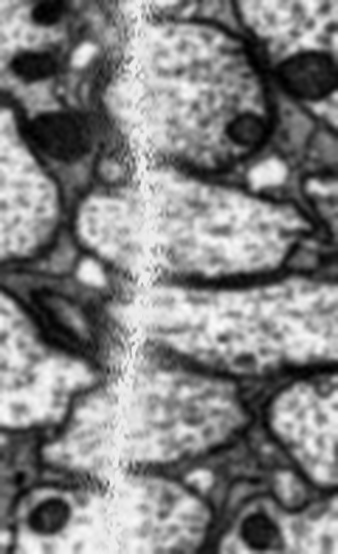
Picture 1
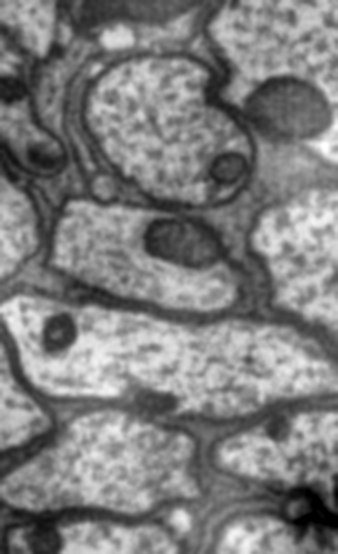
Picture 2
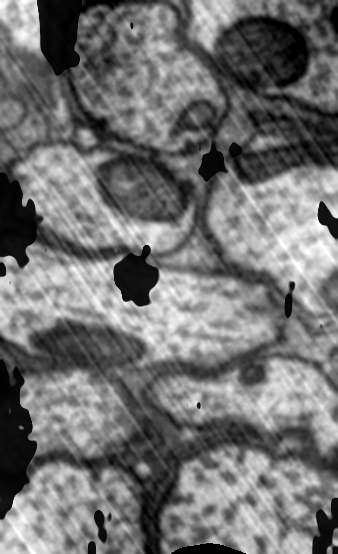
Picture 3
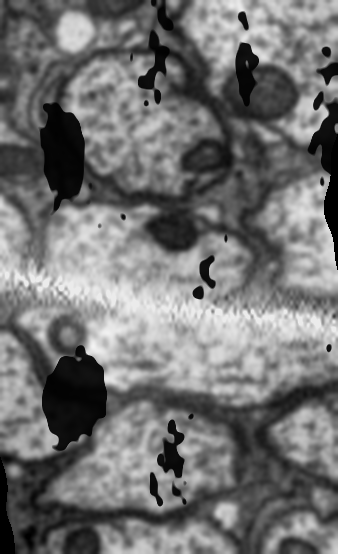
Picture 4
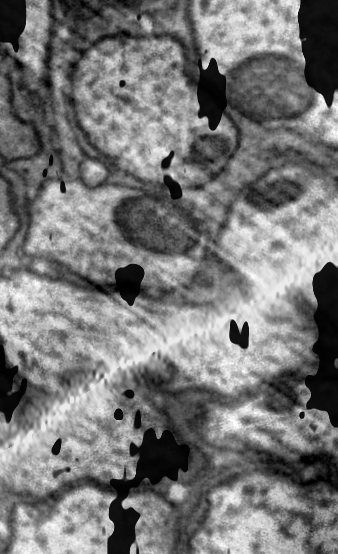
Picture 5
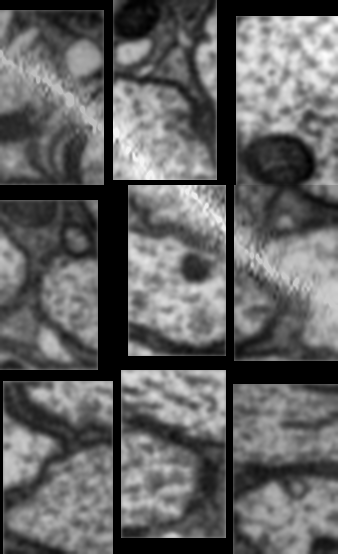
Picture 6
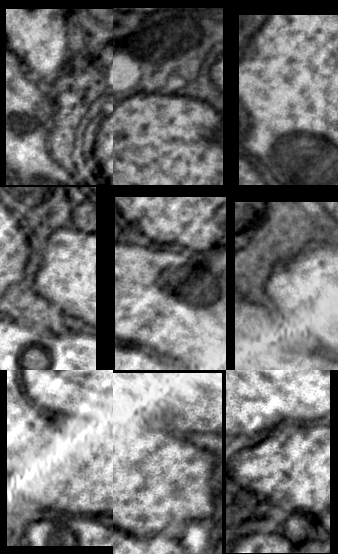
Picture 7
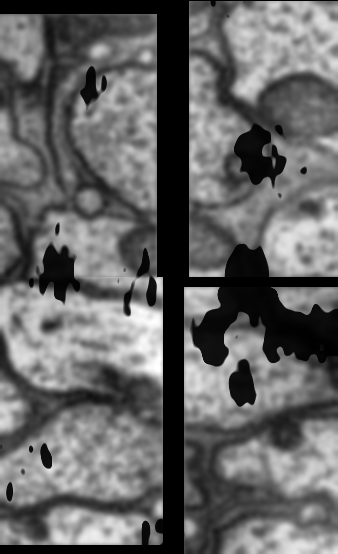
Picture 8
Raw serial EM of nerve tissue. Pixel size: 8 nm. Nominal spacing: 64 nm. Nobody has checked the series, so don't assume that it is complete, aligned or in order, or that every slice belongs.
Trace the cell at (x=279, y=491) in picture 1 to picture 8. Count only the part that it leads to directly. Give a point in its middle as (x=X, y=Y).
(x=314, y=510)

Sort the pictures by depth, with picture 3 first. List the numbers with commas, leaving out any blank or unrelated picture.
3, 5, 8, 2, 7, 4, 6, 1

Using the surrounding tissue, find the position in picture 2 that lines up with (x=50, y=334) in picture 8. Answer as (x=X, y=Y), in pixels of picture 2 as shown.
(x=57, y=344)

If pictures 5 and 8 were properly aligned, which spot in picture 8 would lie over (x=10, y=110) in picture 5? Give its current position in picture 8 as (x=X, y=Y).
(x=4, y=138)

